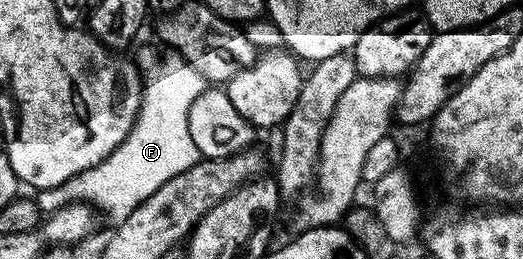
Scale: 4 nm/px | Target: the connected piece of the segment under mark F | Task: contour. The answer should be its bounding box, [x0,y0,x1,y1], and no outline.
[37,50,201,222]

